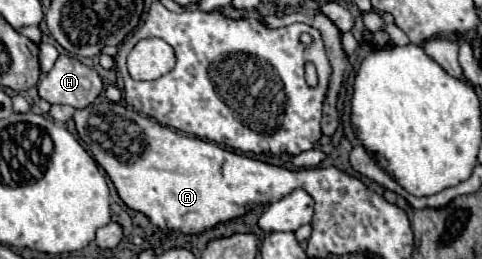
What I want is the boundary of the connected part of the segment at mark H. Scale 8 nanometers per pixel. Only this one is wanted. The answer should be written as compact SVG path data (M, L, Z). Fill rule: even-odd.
M59 55L53 69L45 73L37 85L39 97L51 105L71 105L75 109L89 107L103 91L99 73L71 55Z

